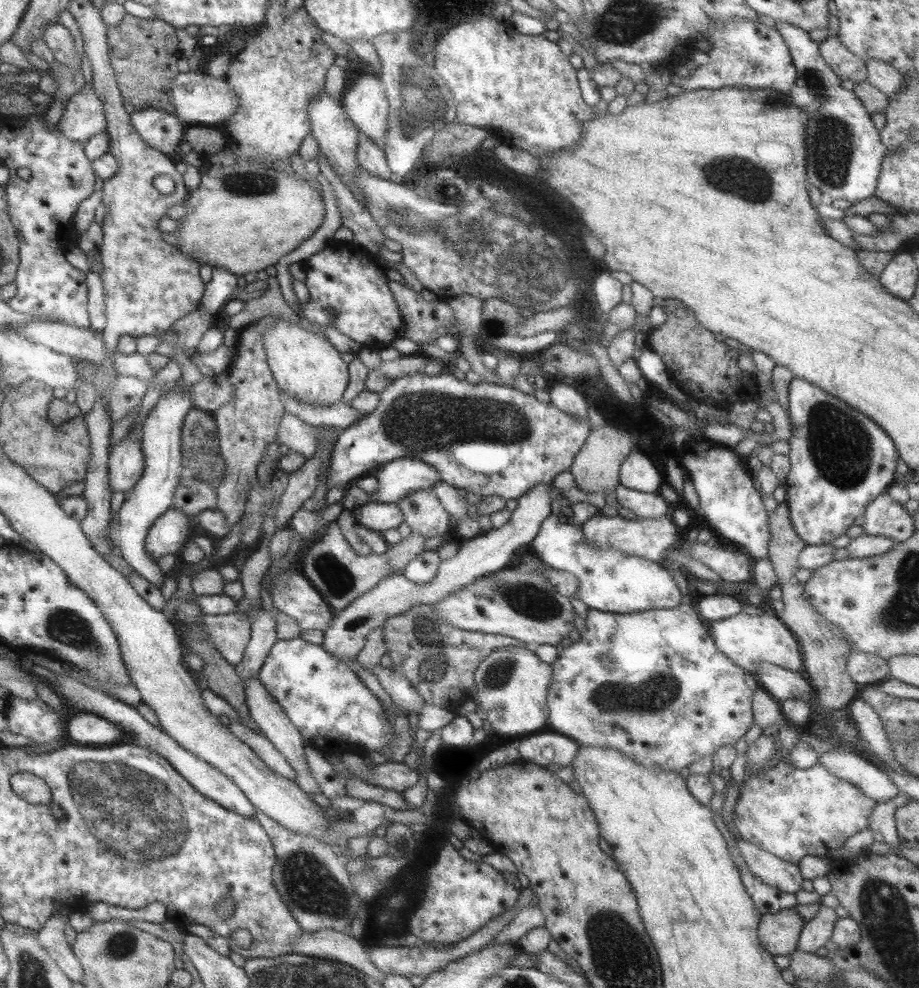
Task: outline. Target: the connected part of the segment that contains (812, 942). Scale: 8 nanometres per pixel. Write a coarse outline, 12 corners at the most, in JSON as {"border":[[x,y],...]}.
{"border":[[819,903],[796,950],[815,953],[830,940],[837,914]]}

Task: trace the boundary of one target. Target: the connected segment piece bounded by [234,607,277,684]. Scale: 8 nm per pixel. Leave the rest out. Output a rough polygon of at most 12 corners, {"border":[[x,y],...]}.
{"border":[[272,610],[250,614],[250,639],[234,664],[245,683],[258,675],[275,635]]}

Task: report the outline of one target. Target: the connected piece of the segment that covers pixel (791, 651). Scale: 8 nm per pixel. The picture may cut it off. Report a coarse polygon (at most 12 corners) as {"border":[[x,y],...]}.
{"border":[[777,616],[705,624],[717,650],[755,679],[759,663],[804,670]]}

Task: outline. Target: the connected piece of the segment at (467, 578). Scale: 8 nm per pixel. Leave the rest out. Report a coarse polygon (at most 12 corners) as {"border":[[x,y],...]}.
{"border":[[551,484],[516,499],[508,522],[461,542],[429,582],[385,575],[323,631],[356,656],[385,618],[432,606],[504,569],[551,514]]}

